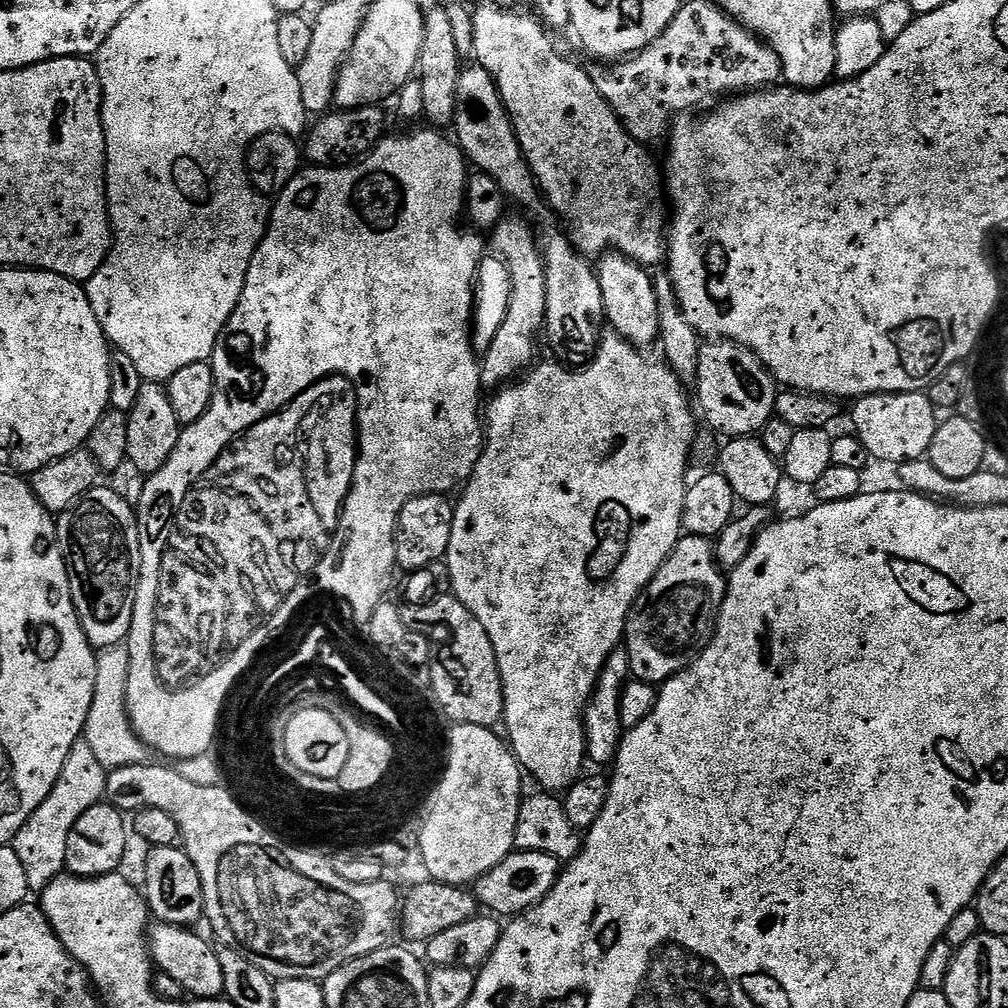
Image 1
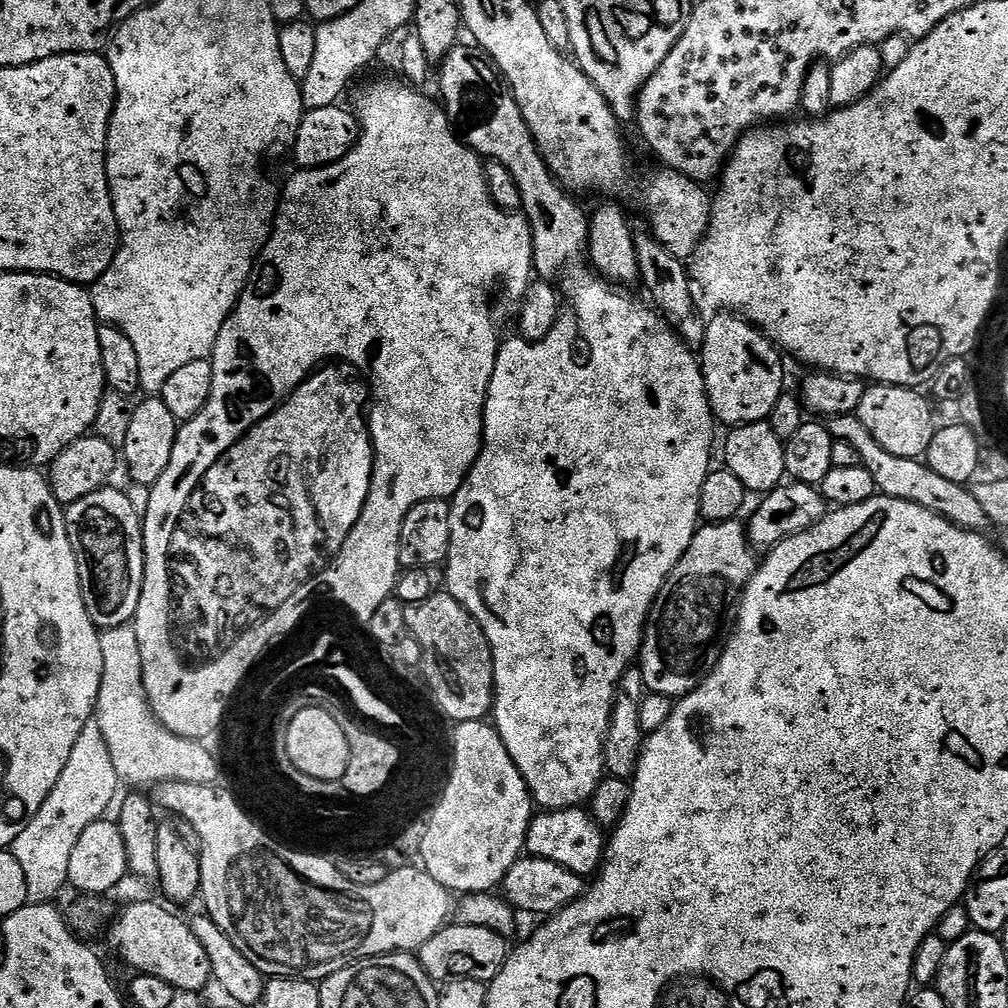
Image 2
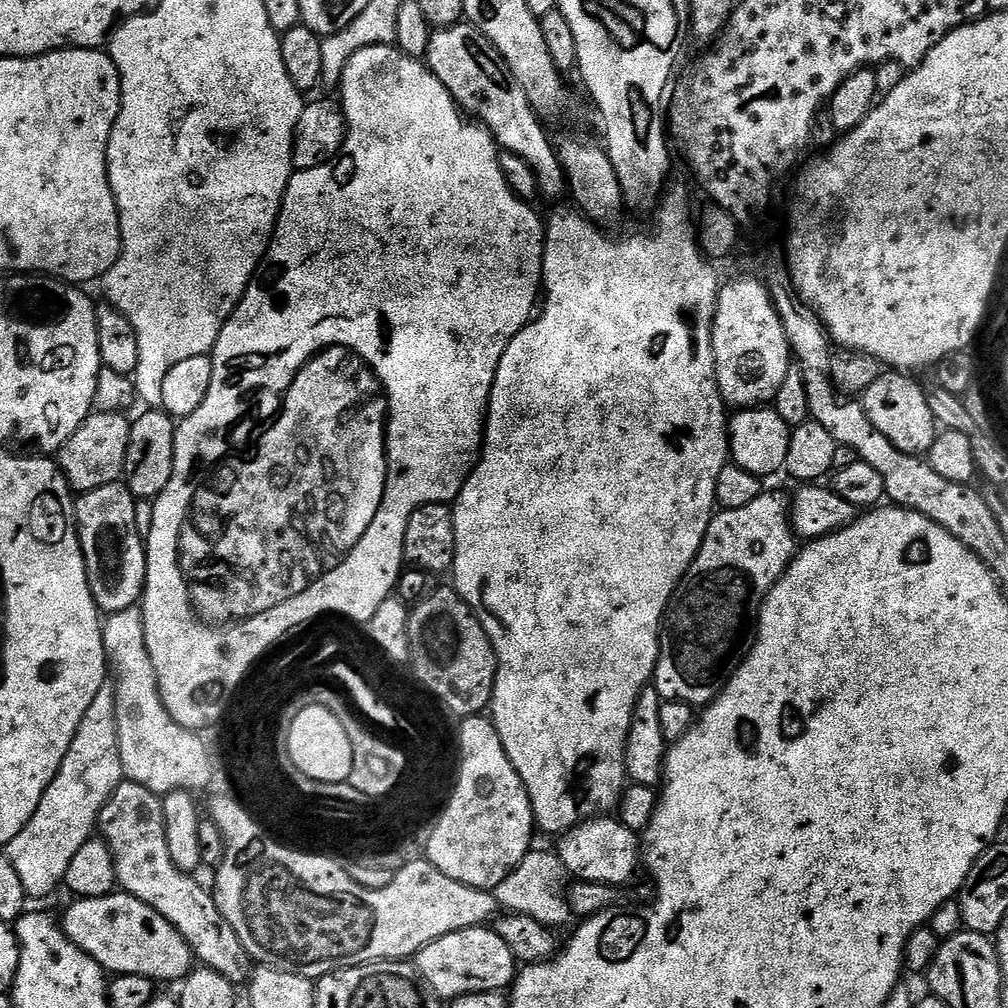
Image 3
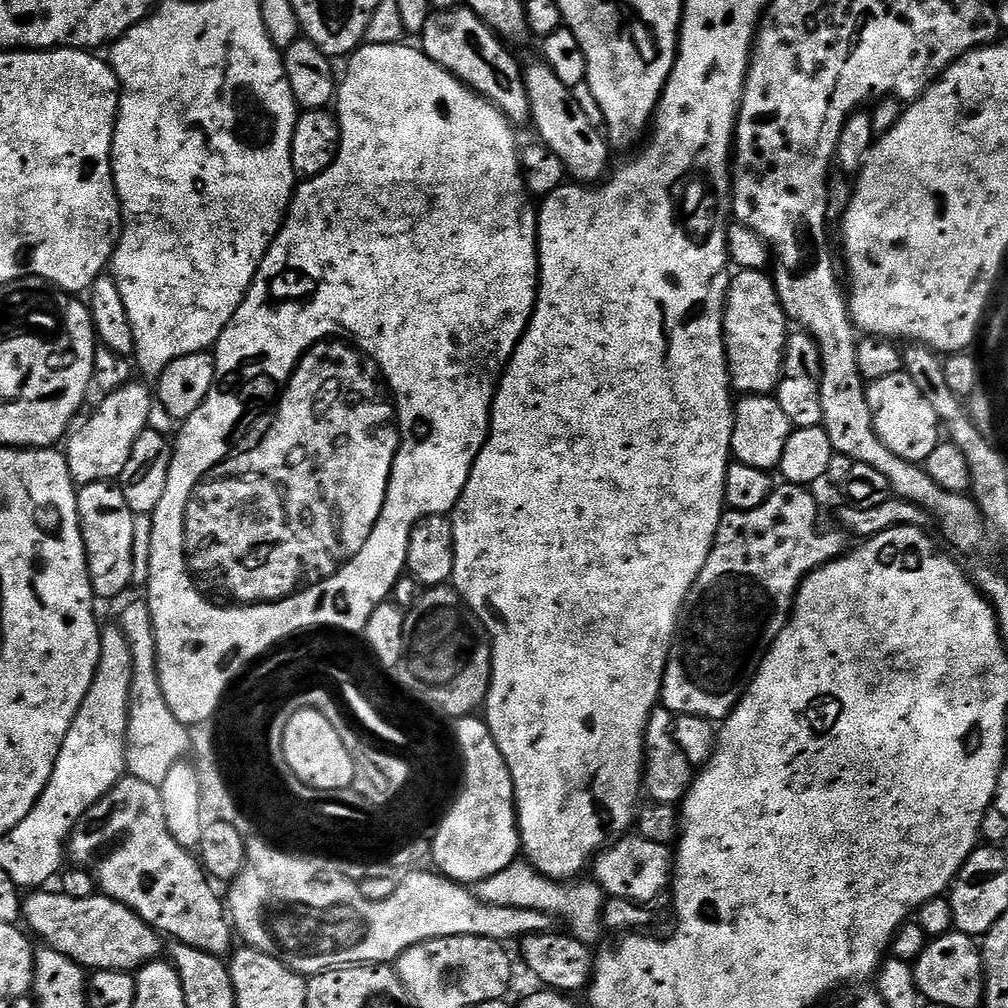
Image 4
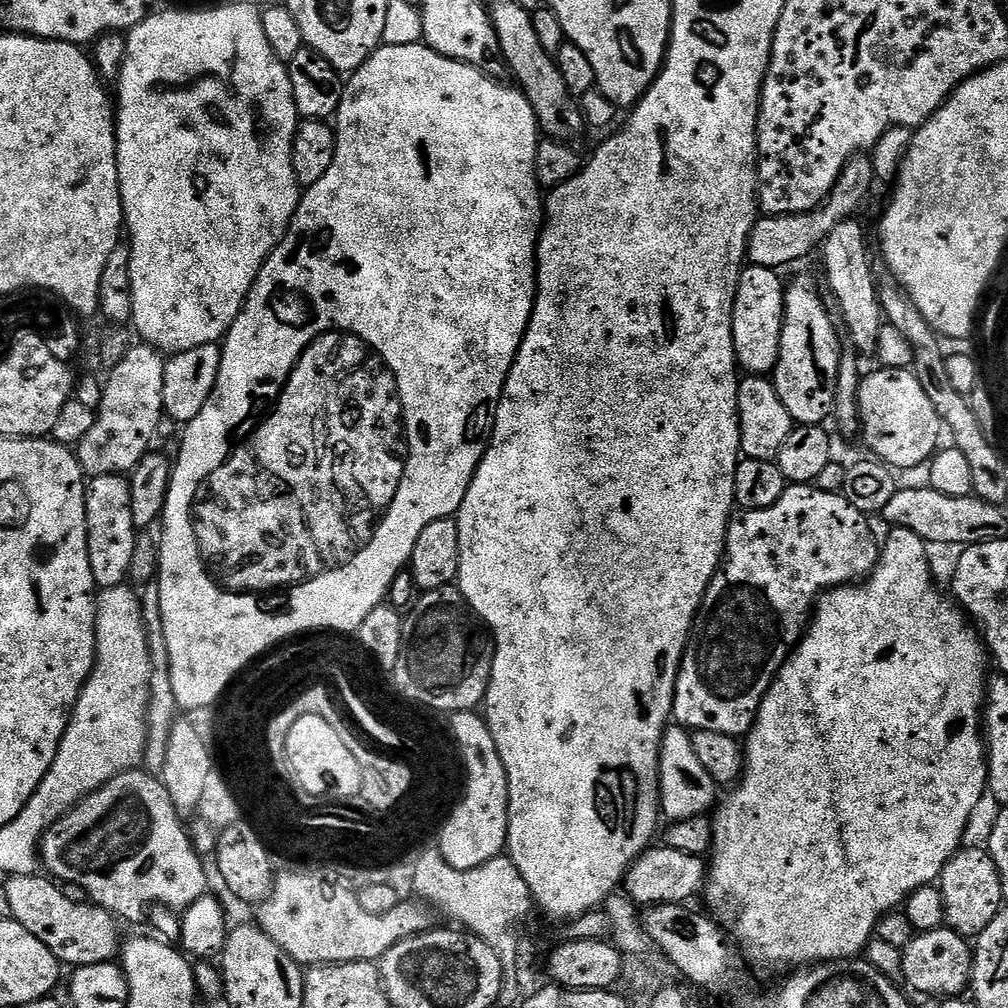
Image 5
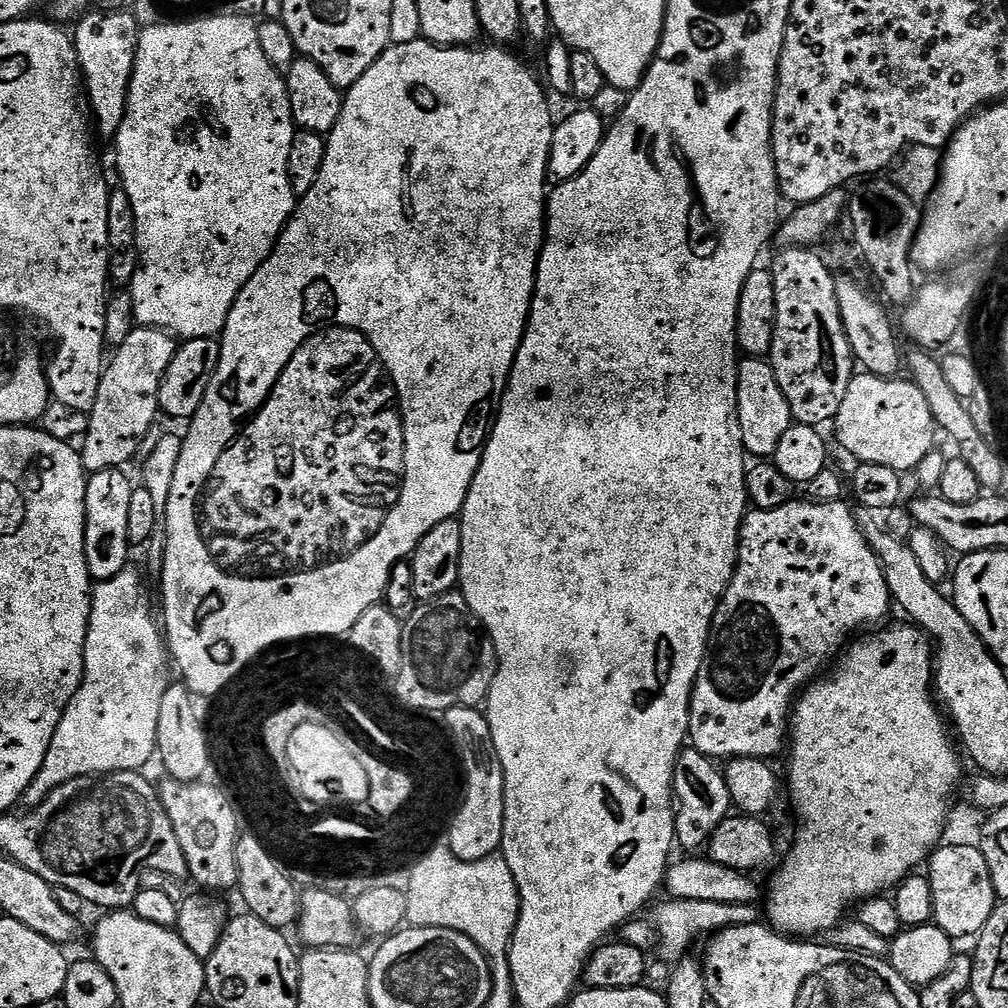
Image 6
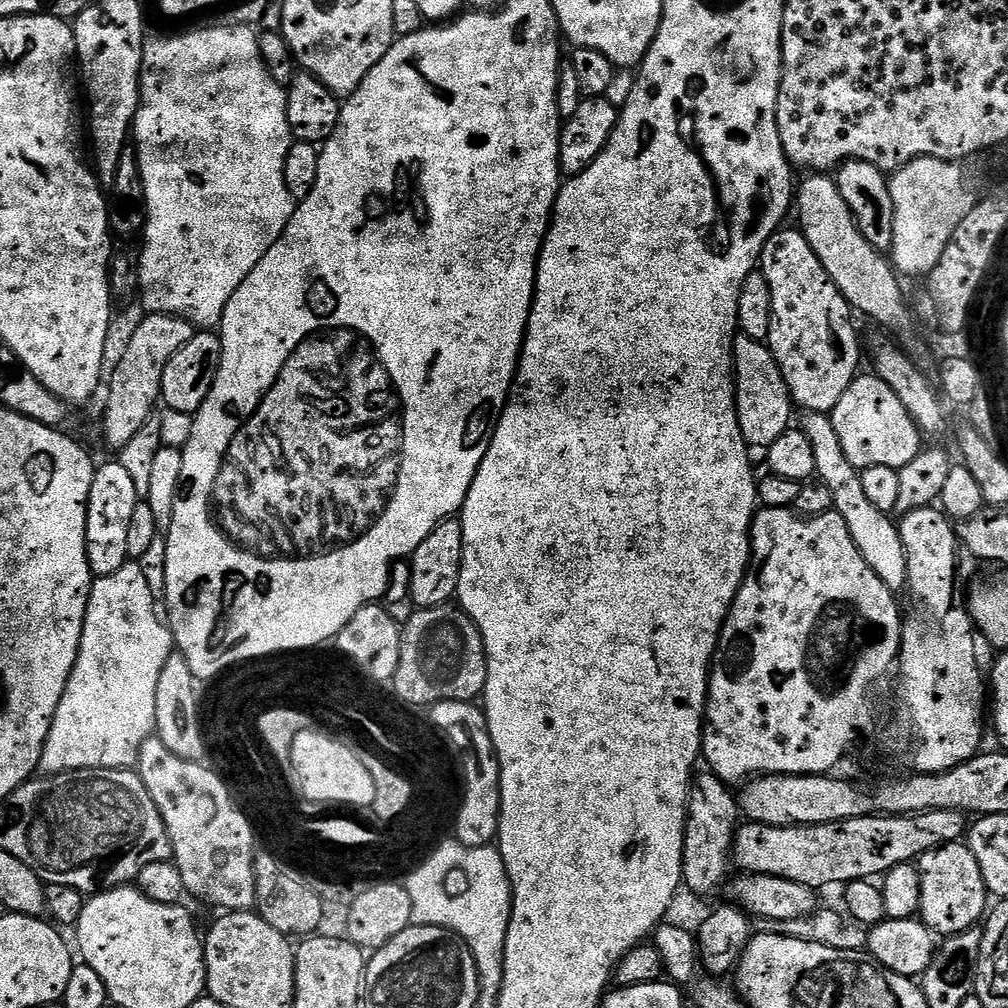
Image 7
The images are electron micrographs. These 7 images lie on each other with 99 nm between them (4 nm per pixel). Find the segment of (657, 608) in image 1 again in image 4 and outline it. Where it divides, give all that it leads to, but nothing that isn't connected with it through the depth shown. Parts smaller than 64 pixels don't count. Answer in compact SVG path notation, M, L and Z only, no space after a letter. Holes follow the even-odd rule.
M787 482L781 485L781 488L780 485L773 487L770 498L758 506L758 510L728 510L720 519L716 545L710 550L710 558L706 558L706 566L702 566L702 574L698 574L686 598L678 625L678 639L672 645L666 666L660 698L663 707L671 708L673 713L701 716L713 722L729 716L748 687L758 654L765 651L766 645L771 646L776 641L788 623L801 580L815 568L830 564L849 551L849 533L839 527L824 525L820 504L808 493L811 491L807 487Z

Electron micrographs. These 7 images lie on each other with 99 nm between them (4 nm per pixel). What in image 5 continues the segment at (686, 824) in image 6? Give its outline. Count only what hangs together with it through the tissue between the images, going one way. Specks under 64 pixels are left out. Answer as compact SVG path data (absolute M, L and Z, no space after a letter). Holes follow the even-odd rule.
M669 723L660 747L661 813L672 822L692 820L695 816L707 817L717 807L716 792L718 786L714 778L710 778L706 766L702 766L698 753L694 751L692 732L681 724Z

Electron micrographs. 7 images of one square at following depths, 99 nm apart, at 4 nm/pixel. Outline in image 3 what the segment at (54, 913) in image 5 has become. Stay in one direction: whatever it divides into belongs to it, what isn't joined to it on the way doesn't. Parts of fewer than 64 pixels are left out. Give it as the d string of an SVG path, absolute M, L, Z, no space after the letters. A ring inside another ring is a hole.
M117 890L102 898L79 898L64 912L62 927L66 938L74 942L94 962L103 966L105 973L121 976L138 974L150 978L153 982L160 980L183 981L194 968L194 957L186 938L178 934L158 910L146 906L128 892Z

